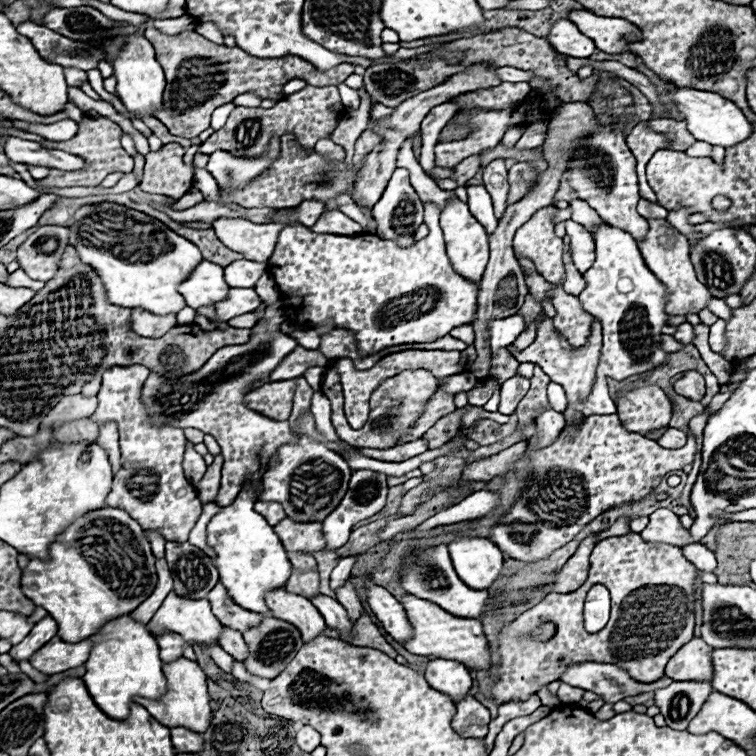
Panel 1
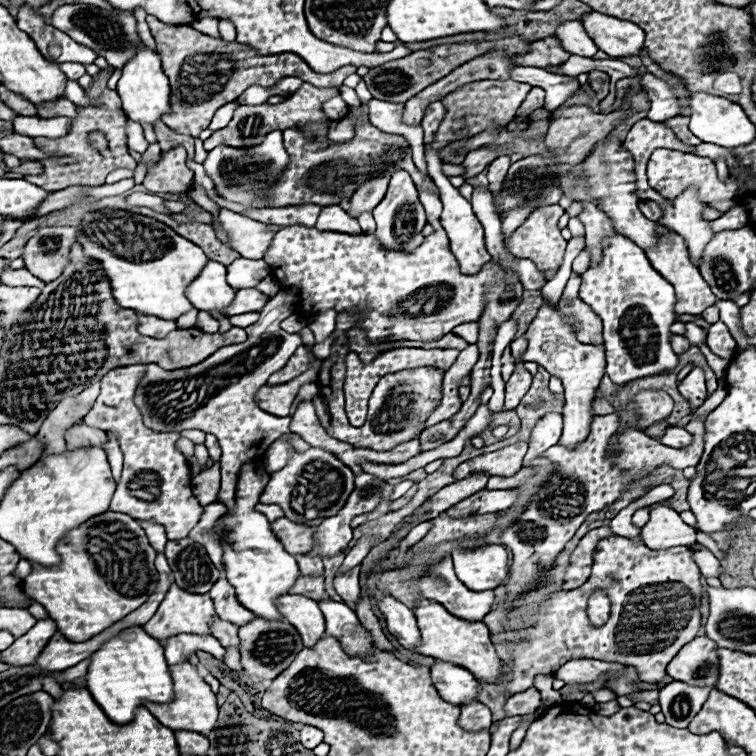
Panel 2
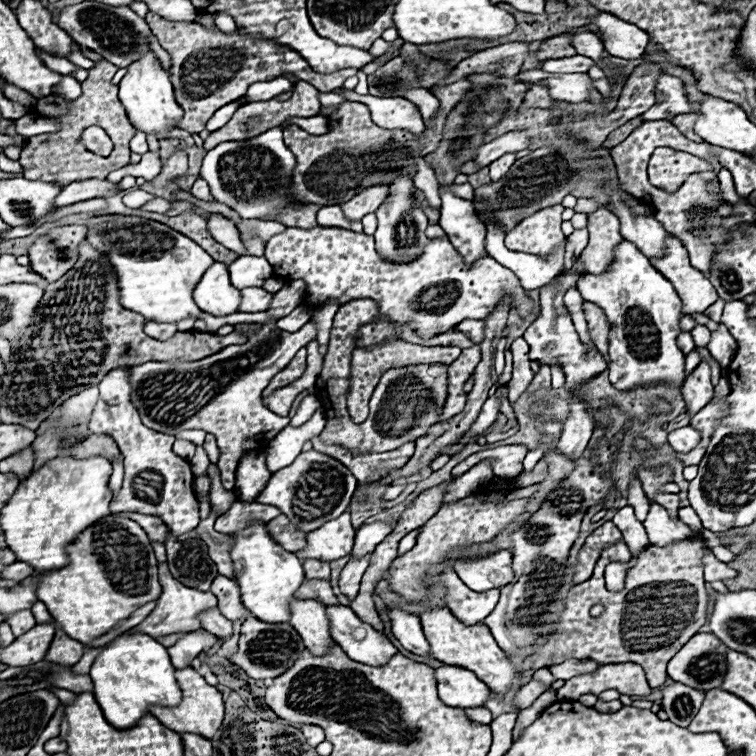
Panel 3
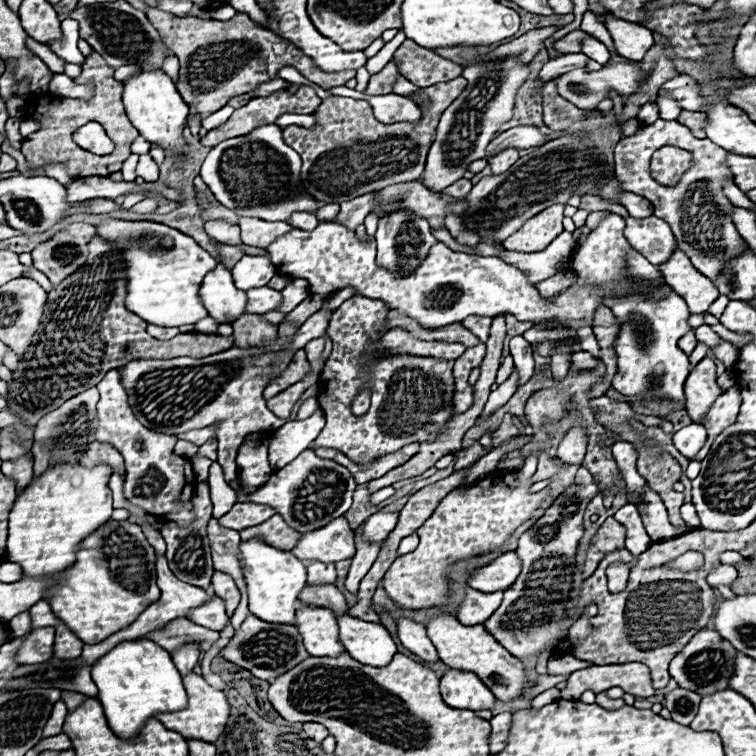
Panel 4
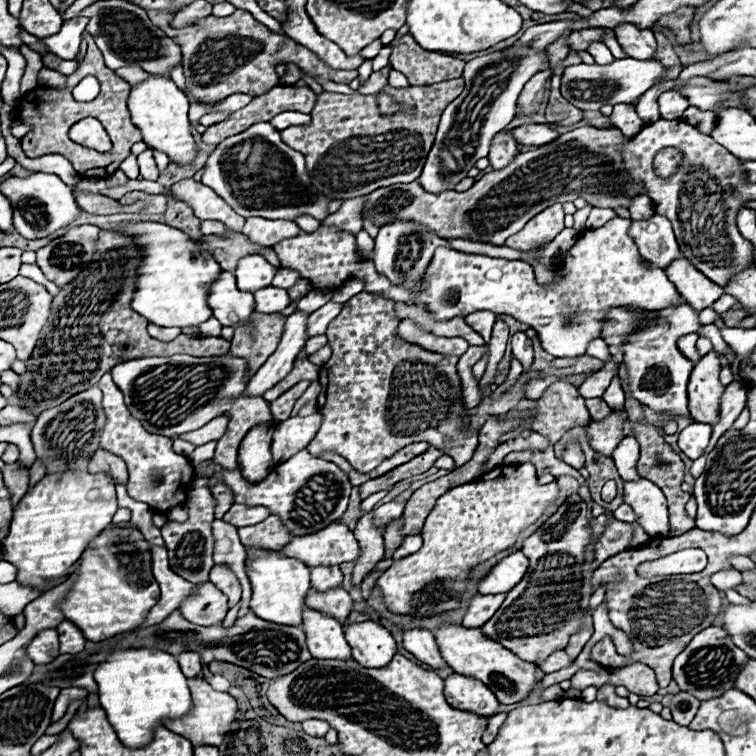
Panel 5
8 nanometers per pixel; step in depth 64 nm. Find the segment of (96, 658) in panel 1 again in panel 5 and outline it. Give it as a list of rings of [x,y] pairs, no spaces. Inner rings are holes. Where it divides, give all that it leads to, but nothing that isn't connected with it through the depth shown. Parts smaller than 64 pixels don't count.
[[[120,648],[120,650],[114,650],[102,662],[102,666],[98,666],[98,670],[94,672],[94,680],[98,684],[100,706],[104,708],[104,712],[108,716],[112,728],[116,730],[118,738],[128,748],[140,748],[140,746],[148,744],[152,740],[154,728],[160,726],[162,718],[178,718],[192,708],[186,676],[182,674],[174,656],[166,654],[162,650],[154,650],[154,648],[128,648],[128,650]]]

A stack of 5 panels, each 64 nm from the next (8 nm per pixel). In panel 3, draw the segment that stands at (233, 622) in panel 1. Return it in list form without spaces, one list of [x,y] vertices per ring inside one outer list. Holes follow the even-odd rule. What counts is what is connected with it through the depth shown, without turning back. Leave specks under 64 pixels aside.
[[[218,576],[212,582],[210,592],[218,598],[218,610],[220,610],[220,614],[224,614],[226,618],[230,618],[232,622],[248,618],[248,614],[244,614],[246,608],[240,602],[240,590],[238,590],[236,584],[230,584],[230,578]]]

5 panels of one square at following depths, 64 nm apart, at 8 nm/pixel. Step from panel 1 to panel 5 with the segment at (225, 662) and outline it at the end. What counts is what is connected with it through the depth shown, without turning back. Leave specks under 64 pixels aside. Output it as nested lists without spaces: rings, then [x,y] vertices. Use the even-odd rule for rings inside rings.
[[[184,652],[184,654],[178,654],[176,656],[182,672],[186,674],[186,678],[194,678],[198,672],[200,672],[200,656],[194,654],[194,652]]]

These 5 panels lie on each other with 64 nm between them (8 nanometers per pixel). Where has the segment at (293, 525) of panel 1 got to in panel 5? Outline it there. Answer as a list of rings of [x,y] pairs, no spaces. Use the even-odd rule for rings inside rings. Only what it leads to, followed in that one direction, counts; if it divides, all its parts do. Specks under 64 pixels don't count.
[[[268,516],[260,524],[238,528],[238,534],[244,546],[258,546],[268,550],[282,550],[294,538],[278,516]]]

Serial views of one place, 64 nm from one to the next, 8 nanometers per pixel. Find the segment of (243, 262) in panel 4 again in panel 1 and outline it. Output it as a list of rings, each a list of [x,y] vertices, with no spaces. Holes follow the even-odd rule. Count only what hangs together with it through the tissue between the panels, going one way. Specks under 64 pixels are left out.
[[[236,260],[224,268],[224,278],[230,288],[232,286],[254,288],[254,284],[262,276],[262,272],[266,272],[266,264],[258,264],[258,262],[250,262],[250,260]]]

